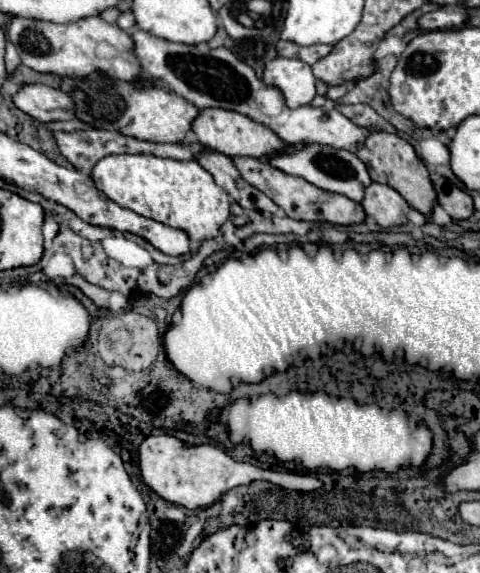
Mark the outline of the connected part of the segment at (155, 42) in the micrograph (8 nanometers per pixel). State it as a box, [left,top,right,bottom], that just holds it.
[133,31,367,151]

